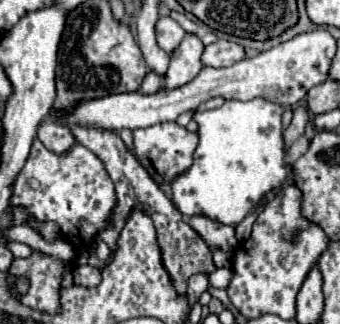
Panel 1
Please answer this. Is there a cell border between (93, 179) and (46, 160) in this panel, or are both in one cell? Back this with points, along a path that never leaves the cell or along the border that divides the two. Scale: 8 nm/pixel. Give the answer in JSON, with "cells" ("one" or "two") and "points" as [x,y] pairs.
{"cells":"one","points":[[87,169],[71,180],[54,178]]}

